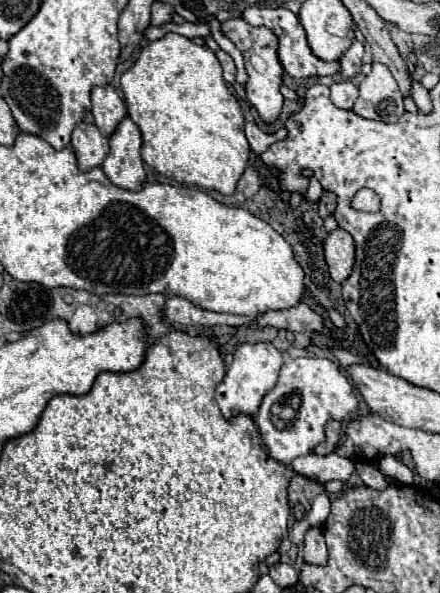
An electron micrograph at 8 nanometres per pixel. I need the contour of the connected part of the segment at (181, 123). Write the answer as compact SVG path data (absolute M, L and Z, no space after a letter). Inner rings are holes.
M166 34L164 38L150 42L134 62L134 66L122 74L122 92L126 96L128 116L136 122L142 132L142 160L180 184L192 184L220 194L234 194L238 180L242 178L250 146L244 136L244 114L238 100L230 94L218 58L212 50L196 46L180 34Z

